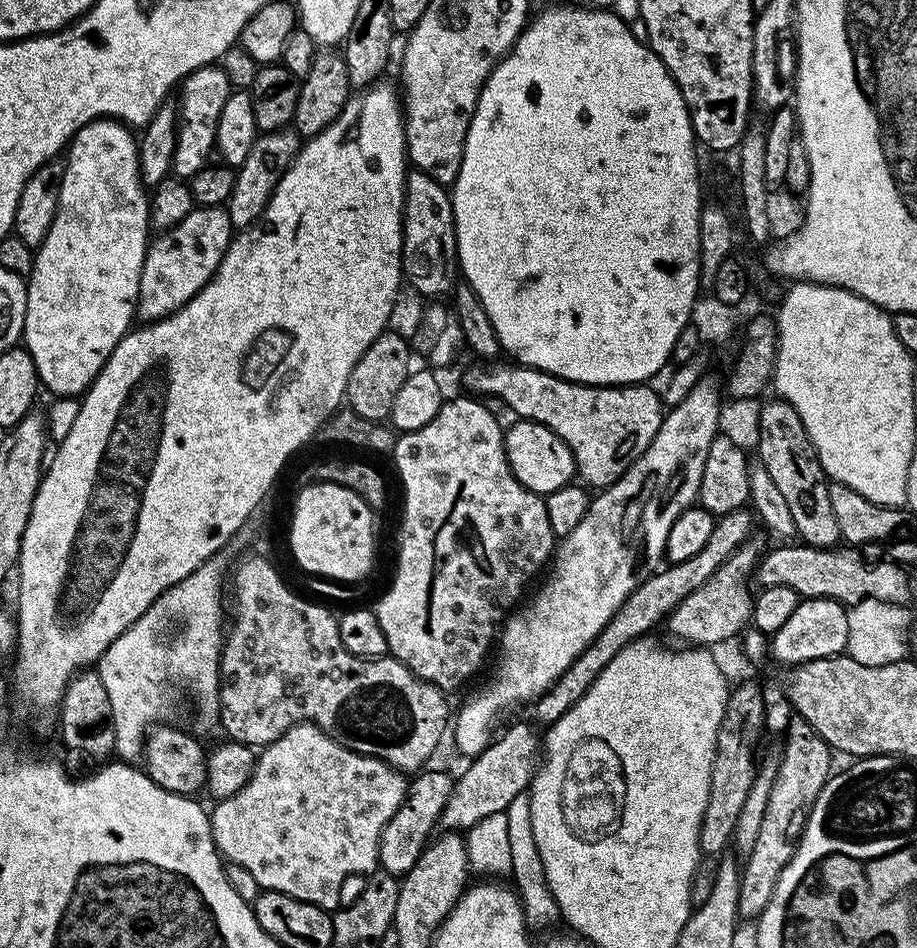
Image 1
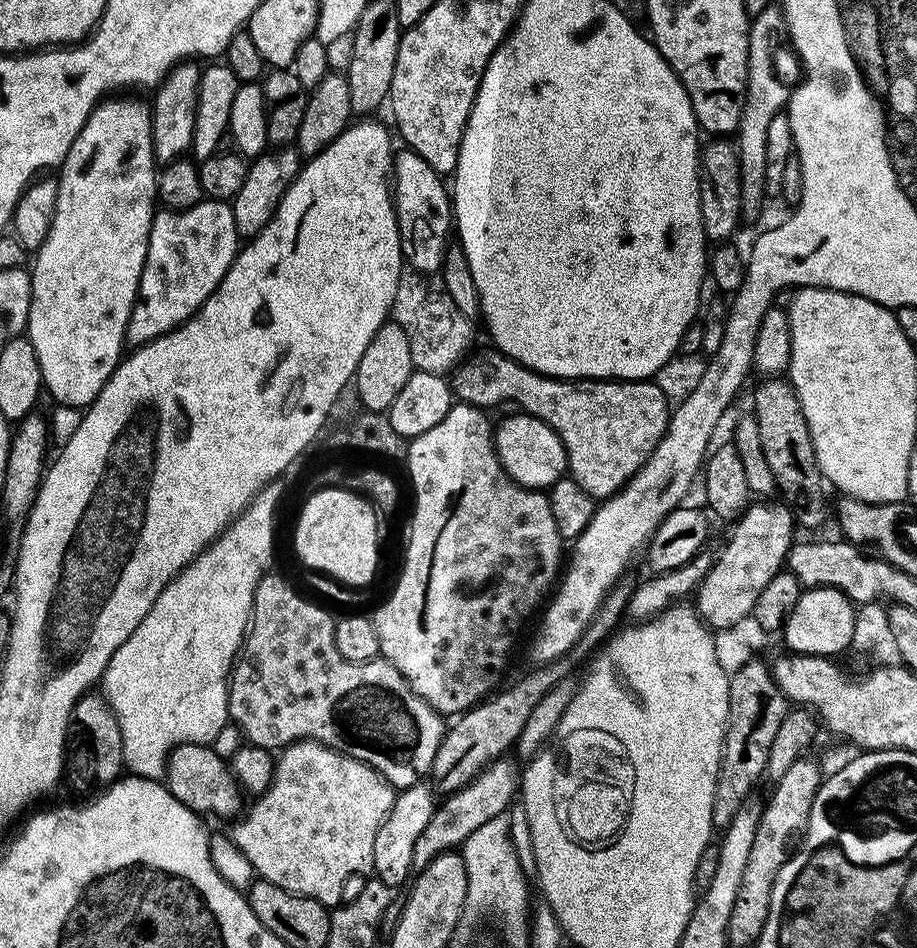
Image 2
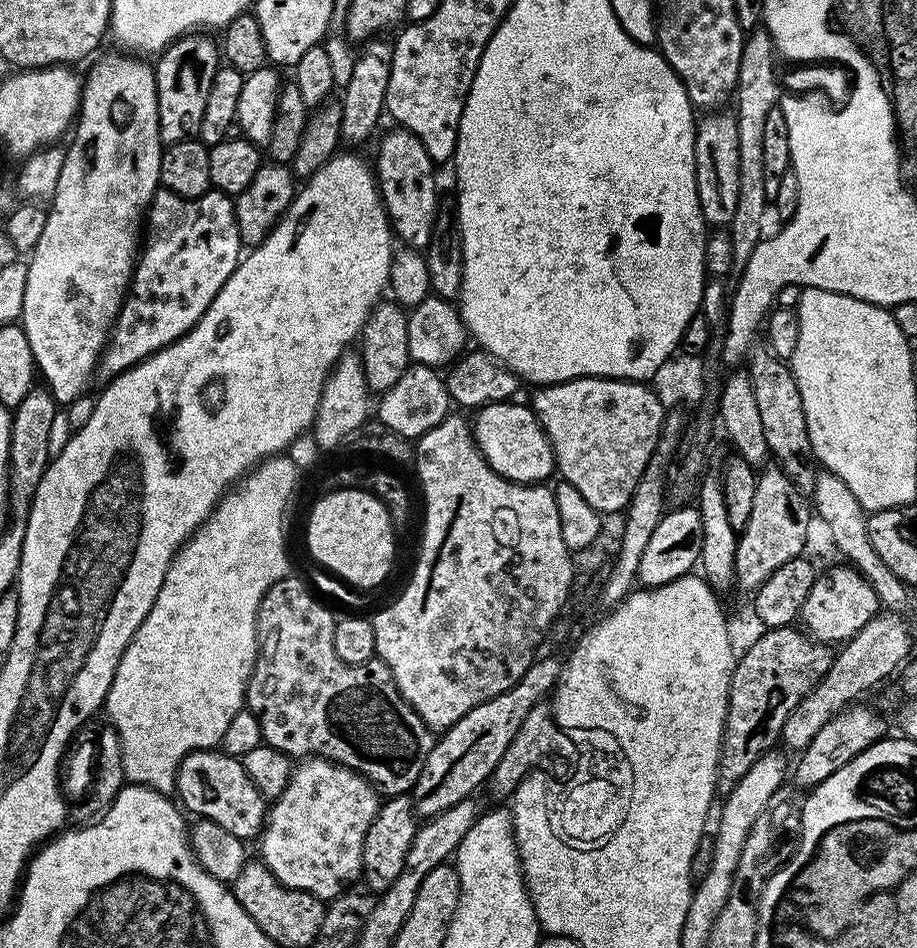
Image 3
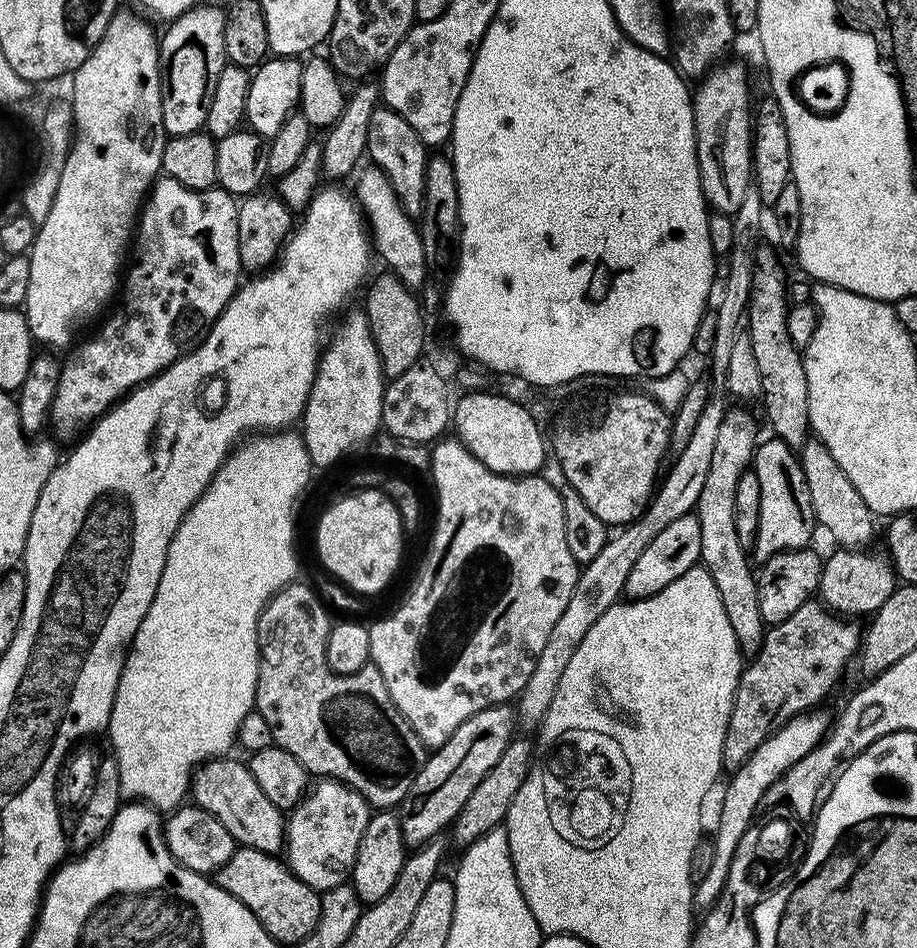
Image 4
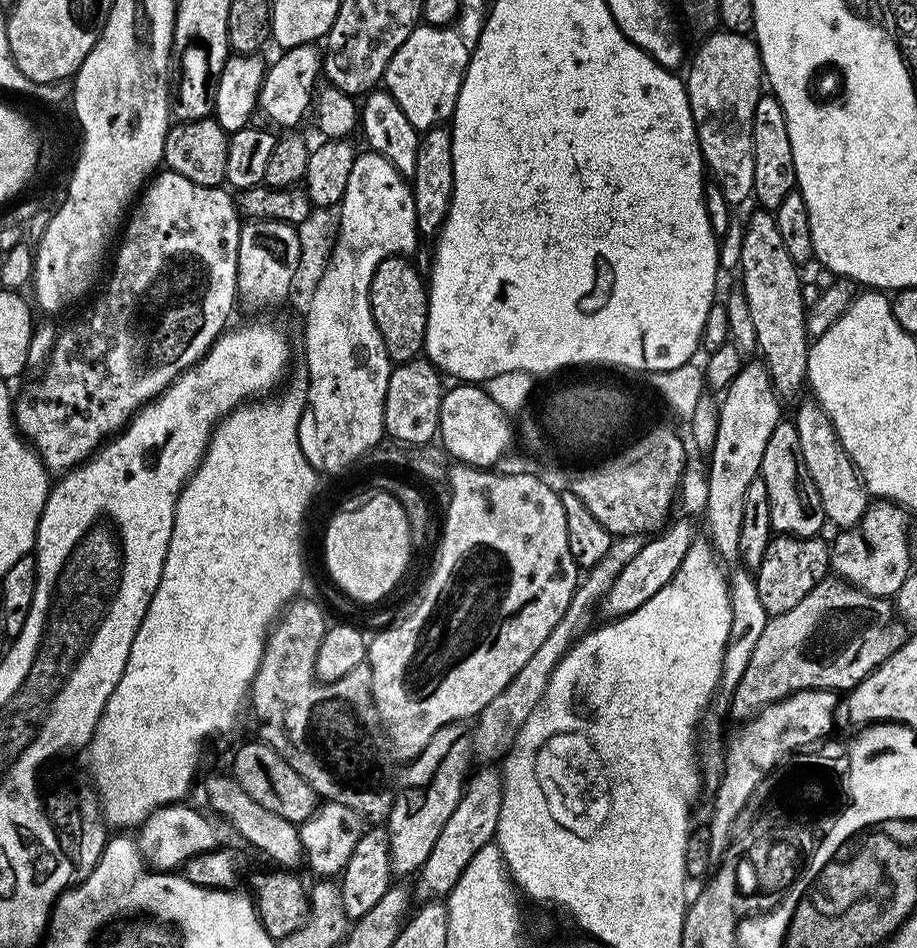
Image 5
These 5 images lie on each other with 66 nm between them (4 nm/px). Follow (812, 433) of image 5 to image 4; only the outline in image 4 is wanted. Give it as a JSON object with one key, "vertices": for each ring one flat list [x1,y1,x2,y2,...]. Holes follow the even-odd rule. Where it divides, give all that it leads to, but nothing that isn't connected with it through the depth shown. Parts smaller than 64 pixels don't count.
{"vertices":[[810,438,800,449,800,457,817,523,836,541,842,543,839,545,859,548,858,546,867,542,872,530,868,524,872,513,862,500,861,494,855,490,854,484,846,478,834,456,820,440]]}

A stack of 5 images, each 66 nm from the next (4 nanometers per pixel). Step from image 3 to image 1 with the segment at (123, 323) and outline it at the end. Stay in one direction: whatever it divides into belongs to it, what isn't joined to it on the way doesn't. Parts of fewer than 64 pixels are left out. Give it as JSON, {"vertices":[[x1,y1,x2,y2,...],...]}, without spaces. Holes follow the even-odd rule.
{"vertices":[[193,207,182,222,161,231,151,241,140,275,138,316,141,321,165,320,187,300,193,300,212,281,229,244,234,239,234,229,223,207]]}

